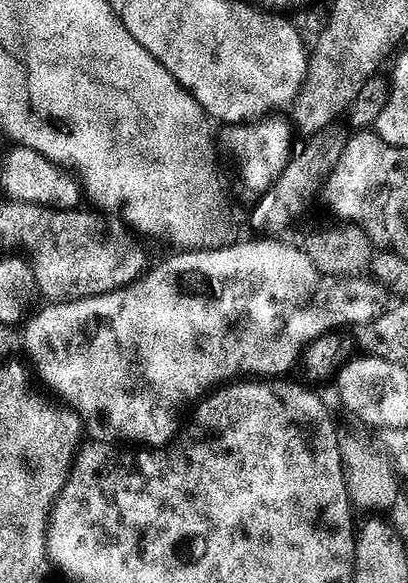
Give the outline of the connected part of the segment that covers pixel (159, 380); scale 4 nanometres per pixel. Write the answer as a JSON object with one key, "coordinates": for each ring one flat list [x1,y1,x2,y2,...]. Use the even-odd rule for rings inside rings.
{"coordinates":[[260,236,257,237,257,242,243,242,243,240,237,240,232,243,231,246,223,246,217,250,186,250,183,252,176,252,173,258,168,258,165,262,160,263,158,266,153,265,151,269,147,271,143,276,136,279,135,282,130,283,128,286,123,286,118,288,114,292,106,292,105,294,99,294,98,296,90,296,89,298,79,298,73,302,54,302,48,305,45,305,45,310,37,309,35,313,31,315,23,323,22,326,22,350,25,350,28,353,27,361,31,363,34,367,36,365,35,373,38,375,40,373,39,381,43,383,45,387,50,386,54,391,55,395,58,395,67,405,71,406,73,410,76,411,76,414,80,418,82,423,82,430,89,439,98,441,98,442,111,442,113,444,135,444,140,448,159,448,162,446,168,445,173,438,176,437,178,431,181,429,182,422,179,422,180,413,184,409,187,411,189,407,193,404,200,401,201,398,205,397,213,388,219,388,225,384,231,383,233,380,239,379,241,376,284,376,288,369,292,365,297,365,298,359,301,357,302,351,308,345,309,342,312,342,314,339,322,336,328,331,339,331,341,328,357,328,362,325,366,325,370,321,374,321,376,318,382,316,385,311,389,309,390,301,390,291,388,287,383,286,378,281,373,280,368,276,345,276,343,278,333,278,331,274,321,274,319,268,313,264,309,258,306,256,306,252,299,246,291,246,288,242,280,242,279,237,276,236]]}

